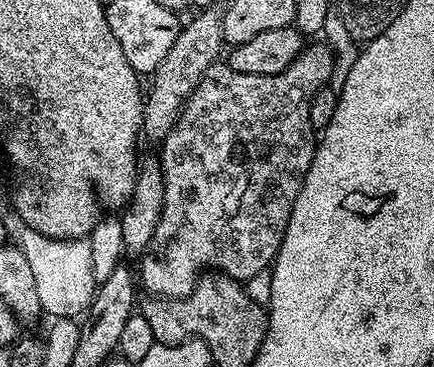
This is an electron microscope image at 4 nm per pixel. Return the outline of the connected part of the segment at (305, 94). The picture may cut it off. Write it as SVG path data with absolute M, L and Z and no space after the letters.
M324 43L306 44L300 55L283 71L275 75L247 75L243 71L235 71L228 63L215 63L207 67L201 82L195 87L195 91L190 95L184 107L181 109L181 118L175 123L175 127L165 136L165 140L160 142L159 160L165 186L163 187L163 211L159 223L155 227L153 241L149 245L147 252L140 258L141 273L139 269L139 285L157 299L176 299L191 295L191 291L197 286L206 271L225 273L228 277L235 277L238 281L245 283L249 278L266 272L272 266L273 260L277 258L277 248L281 245L283 235L287 231L287 223L291 219L291 211L295 207L295 199L305 182L307 171L313 162L313 150L315 148L315 130L309 124L309 108L311 99L319 90L328 86L333 70L333 53L328 45Z

